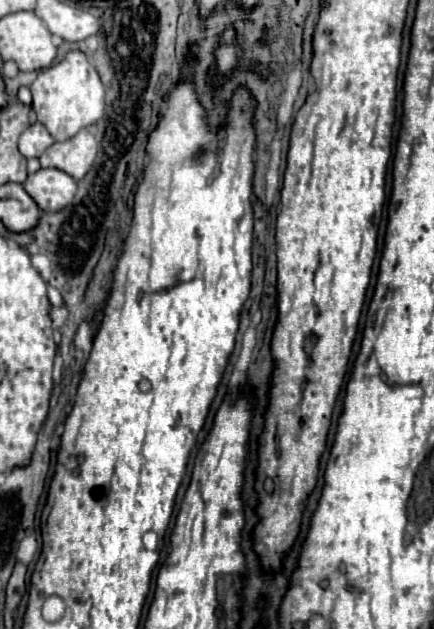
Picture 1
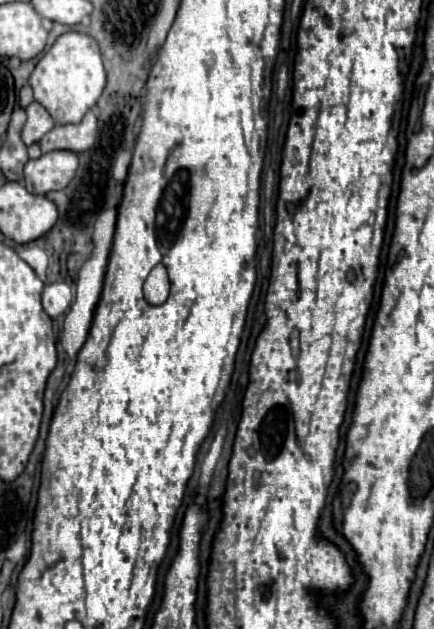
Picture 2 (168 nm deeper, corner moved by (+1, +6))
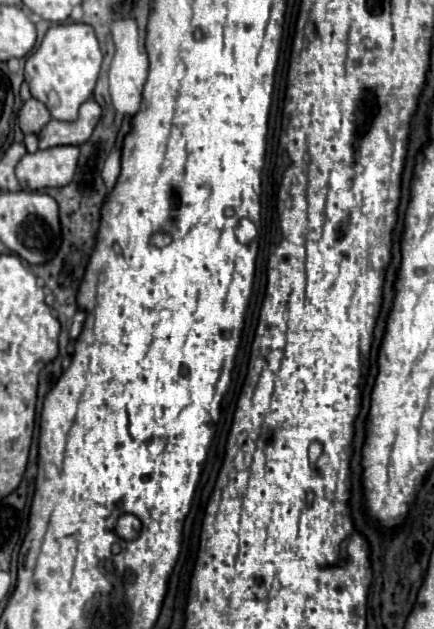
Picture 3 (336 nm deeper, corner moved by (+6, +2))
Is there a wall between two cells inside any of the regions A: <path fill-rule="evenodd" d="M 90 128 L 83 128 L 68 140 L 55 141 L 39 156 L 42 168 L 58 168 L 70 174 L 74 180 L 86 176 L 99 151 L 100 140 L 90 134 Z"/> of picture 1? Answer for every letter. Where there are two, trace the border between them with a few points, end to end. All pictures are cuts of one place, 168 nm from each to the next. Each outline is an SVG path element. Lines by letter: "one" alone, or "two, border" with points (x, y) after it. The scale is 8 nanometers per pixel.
A: one

